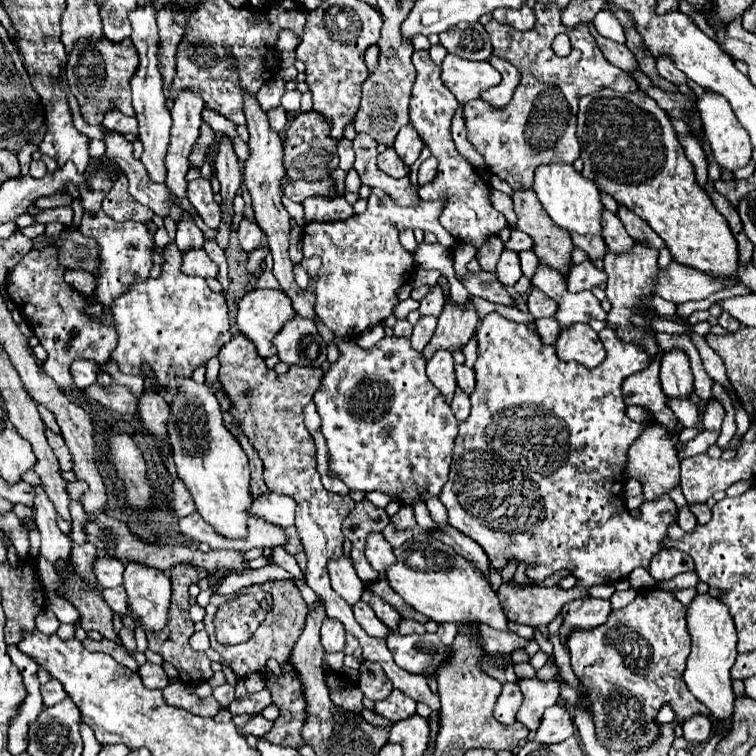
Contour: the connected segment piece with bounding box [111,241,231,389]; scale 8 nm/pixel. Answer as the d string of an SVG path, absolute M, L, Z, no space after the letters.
M173 241L163 247L163 257L163 271L157 279L137 283L129 289L129 293L113 301L119 341L111 357L123 373L141 375L143 379L143 365L149 365L149 371L159 387L177 389L179 379L191 377L199 365L219 355L221 347L231 339L231 323L225 297L211 291L205 279L187 277L179 271L181 251Z

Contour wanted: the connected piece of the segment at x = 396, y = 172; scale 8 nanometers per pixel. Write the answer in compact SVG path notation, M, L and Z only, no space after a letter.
M387 147L383 153L379 153L377 167L381 171L385 171L387 175L391 175L391 177L405 177L405 175L409 175L409 167L405 167L401 163L401 159L395 155L393 147Z

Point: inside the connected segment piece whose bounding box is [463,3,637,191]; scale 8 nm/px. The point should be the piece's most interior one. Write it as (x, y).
(538, 126)

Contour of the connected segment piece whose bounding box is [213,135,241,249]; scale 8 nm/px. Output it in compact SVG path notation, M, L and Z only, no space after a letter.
M221 135L213 163L215 163L215 175L221 181L221 197L223 197L223 203L221 203L223 219L221 219L219 233L215 239L221 245L221 249L225 249L229 235L231 235L233 199L235 199L237 189L241 187L241 165L239 165L237 153L233 149L233 143L227 139L227 135Z

